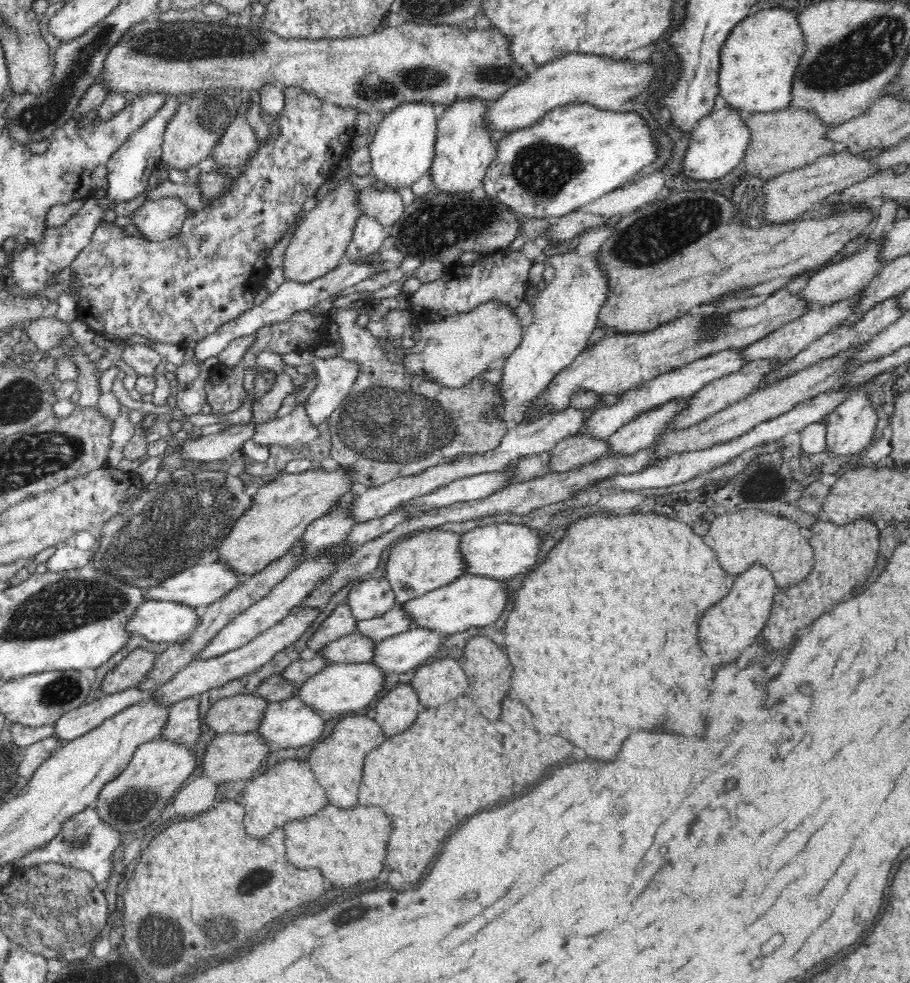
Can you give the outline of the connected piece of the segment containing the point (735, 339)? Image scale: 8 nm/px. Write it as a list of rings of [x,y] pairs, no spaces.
[[[784,287],[777,290],[766,298],[766,302],[754,306],[754,308],[746,308],[746,310],[734,310],[730,314],[724,316],[716,316],[716,320],[704,320],[702,316],[691,316],[684,314],[684,318],[678,317],[670,323],[654,328],[650,332],[632,332],[632,334],[621,334],[621,332],[609,333],[600,339],[591,348],[584,349],[573,361],[570,366],[564,368],[562,372],[554,376],[554,380],[547,391],[543,393],[532,404],[536,412],[544,411],[544,415],[553,413],[554,411],[563,411],[570,407],[569,398],[578,390],[594,391],[599,395],[622,394],[636,386],[642,384],[644,381],[652,380],[660,374],[670,372],[679,366],[684,366],[699,358],[710,356],[711,354],[720,352],[726,349],[742,349],[750,344],[762,340],[768,333],[774,332],[778,329],[780,324],[786,324],[808,312],[808,304],[804,298],[800,298],[798,294],[790,294]]]

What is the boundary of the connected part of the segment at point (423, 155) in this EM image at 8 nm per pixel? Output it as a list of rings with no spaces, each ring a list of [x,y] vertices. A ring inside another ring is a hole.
[[[405,103],[386,112],[368,145],[372,156],[370,174],[398,190],[410,188],[429,172],[435,156],[438,115],[438,107],[430,103]]]

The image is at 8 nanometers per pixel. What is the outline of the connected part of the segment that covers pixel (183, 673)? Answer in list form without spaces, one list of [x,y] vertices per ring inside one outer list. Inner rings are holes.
[[[303,608],[298,612],[291,612],[287,618],[278,622],[274,627],[264,630],[260,636],[254,637],[248,644],[244,644],[240,648],[212,658],[196,658],[181,668],[171,679],[168,679],[168,682],[162,683],[152,694],[147,696],[159,704],[171,706],[181,699],[199,696],[211,688],[221,687],[227,682],[251,673],[267,663],[277,652],[296,642],[296,639],[318,618],[321,610],[322,608]]]

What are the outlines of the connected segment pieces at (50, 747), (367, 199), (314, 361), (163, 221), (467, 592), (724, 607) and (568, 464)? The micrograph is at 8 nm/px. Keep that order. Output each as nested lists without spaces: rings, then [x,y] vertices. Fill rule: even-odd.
[[[56,736],[44,738],[38,743],[31,744],[22,756],[22,764],[18,768],[18,782],[16,788],[24,788],[34,775],[48,760],[49,756],[64,742]]]
[[[373,187],[359,190],[357,200],[362,214],[375,218],[387,229],[395,224],[405,209],[399,193],[384,192]]]
[[[310,349],[301,350],[299,352],[296,350],[285,352],[283,358],[285,362],[300,364],[301,369],[315,368],[318,375],[318,382],[303,404],[303,407],[306,409],[310,422],[318,427],[322,422],[329,420],[334,410],[342,404],[345,397],[349,396],[350,389],[358,374],[357,364],[351,360],[346,360],[342,356],[318,358],[312,354]]]
[[[166,197],[143,202],[134,216],[134,226],[142,232],[144,239],[150,242],[163,241],[180,233],[186,218],[192,209],[182,204],[180,199]]]
[[[460,575],[450,584],[401,603],[403,610],[412,619],[412,627],[427,628],[444,636],[464,632],[470,626],[482,629],[482,626],[493,625],[499,618],[507,603],[507,588],[500,580]]]
[[[750,564],[744,572],[740,572],[740,576],[735,577],[730,594],[704,612],[698,636],[702,650],[714,666],[720,664],[720,660],[728,660],[728,656],[740,656],[740,652],[754,642],[768,620],[768,612],[778,590],[772,573],[763,564]]]
[[[580,433],[561,440],[550,450],[550,472],[561,473],[580,468],[600,458],[608,450],[608,439]]]

